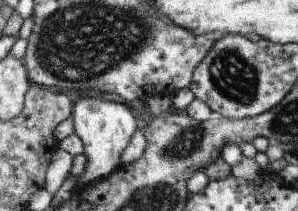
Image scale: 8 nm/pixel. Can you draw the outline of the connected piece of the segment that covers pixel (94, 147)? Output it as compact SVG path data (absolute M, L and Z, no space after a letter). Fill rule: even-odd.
M80 97L74 99L75 133L83 142L84 151L88 159L85 172L80 178L79 185L90 185L99 183L102 179L110 177L112 171L116 170L120 163L120 153L128 145L130 135L136 131L134 117L130 109L124 103L108 101L104 97Z

